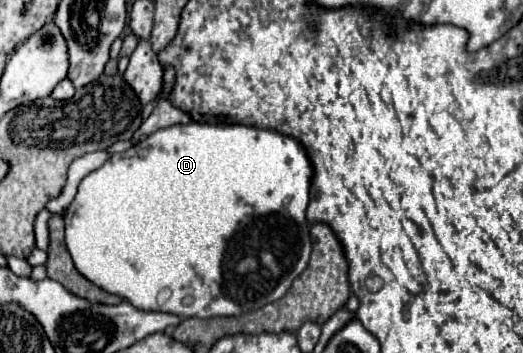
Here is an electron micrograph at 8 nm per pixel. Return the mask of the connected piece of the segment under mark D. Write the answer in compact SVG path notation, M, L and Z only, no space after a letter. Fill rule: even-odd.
M189 123L189 125L173 125L169 129L161 129L153 135L149 135L145 141L133 145L131 149L123 153L113 153L109 161L91 171L83 181L79 183L79 191L73 199L73 203L65 209L65 245L71 253L75 269L89 279L93 285L105 289L107 293L119 295L127 299L133 307L141 311L163 311L179 315L181 319L187 317L231 317L231 315L243 315L247 311L255 311L267 303L273 303L285 295L289 285L295 277L299 277L311 255L311 237L309 237L309 225L305 219L305 211L309 205L309 185L313 177L313 167L307 159L307 153L303 145L293 139L285 137L283 133L269 131L269 129L257 129L257 127L245 127L245 125L209 125L209 123ZM161 293L167 293L167 299L161 299Z

